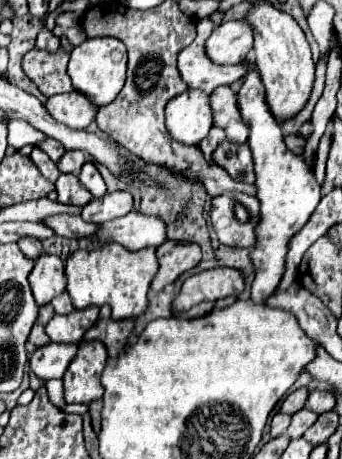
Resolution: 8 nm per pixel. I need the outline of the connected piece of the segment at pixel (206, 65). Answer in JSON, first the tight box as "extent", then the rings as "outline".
{"extent":[178,18,246,93],"outline":[[[206,18],[196,22],[197,36],[182,53],[178,55],[178,71],[190,89],[200,89],[212,93],[220,85],[230,85],[246,73],[244,65],[216,65],[206,57],[204,43],[210,37],[214,23]]]}

